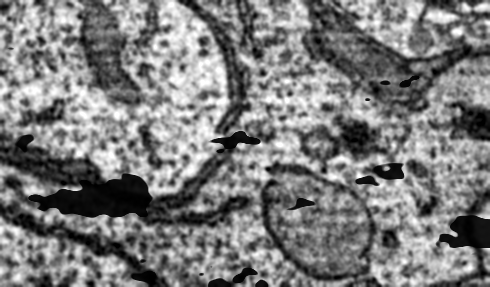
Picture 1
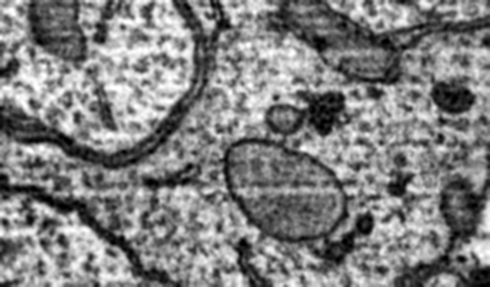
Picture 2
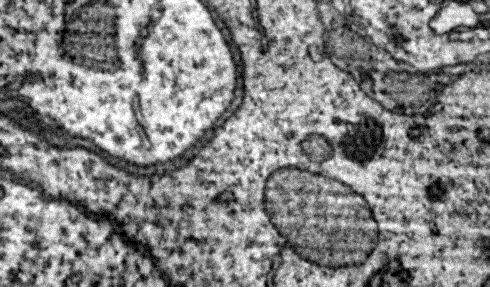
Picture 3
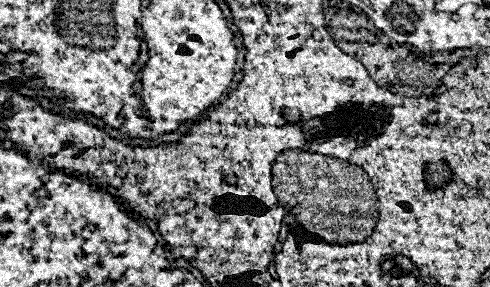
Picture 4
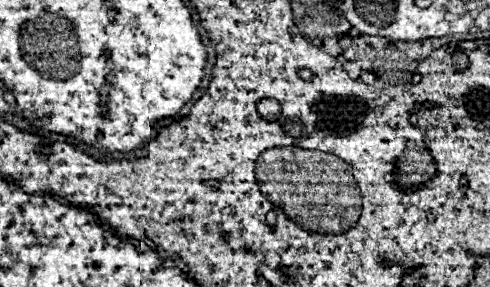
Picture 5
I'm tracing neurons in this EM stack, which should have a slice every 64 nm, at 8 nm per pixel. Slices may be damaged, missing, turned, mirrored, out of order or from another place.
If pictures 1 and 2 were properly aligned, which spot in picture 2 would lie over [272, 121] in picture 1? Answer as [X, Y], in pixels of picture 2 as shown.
[241, 95]

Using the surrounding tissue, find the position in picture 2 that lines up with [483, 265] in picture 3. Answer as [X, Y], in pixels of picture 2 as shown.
[453, 226]

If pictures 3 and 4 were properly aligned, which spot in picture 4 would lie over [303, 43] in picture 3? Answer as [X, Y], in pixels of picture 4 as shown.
[308, 24]

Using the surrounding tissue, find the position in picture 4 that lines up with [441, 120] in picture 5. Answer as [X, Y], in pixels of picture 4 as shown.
[462, 132]

